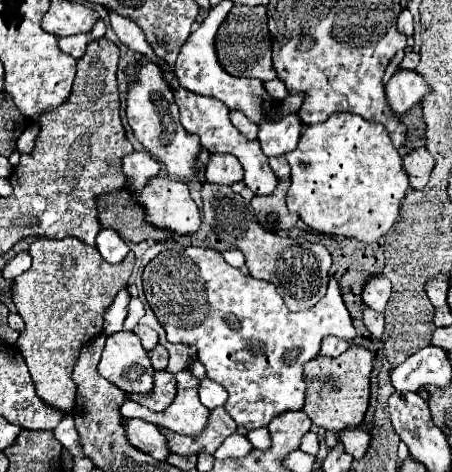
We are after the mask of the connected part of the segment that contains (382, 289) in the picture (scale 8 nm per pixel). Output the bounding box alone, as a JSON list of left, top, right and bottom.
[362,274,390,311]

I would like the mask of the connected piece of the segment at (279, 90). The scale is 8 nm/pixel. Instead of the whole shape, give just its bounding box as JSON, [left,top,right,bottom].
[265,78,288,101]

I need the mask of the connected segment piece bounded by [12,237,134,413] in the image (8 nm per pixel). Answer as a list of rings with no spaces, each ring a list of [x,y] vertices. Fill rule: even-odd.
[[[40,237],[30,245],[28,253],[32,255],[32,267],[18,275],[12,285],[16,311],[26,325],[16,347],[30,369],[38,397],[50,407],[68,413],[76,403],[72,369],[78,361],[80,349],[102,333],[104,311],[114,301],[116,293],[126,287],[134,267],[134,253],[130,251],[118,265],[110,265],[100,259],[96,247],[80,243],[76,237]]]

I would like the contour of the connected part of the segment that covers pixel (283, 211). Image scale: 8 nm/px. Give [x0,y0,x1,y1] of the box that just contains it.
[250,179,298,233]

